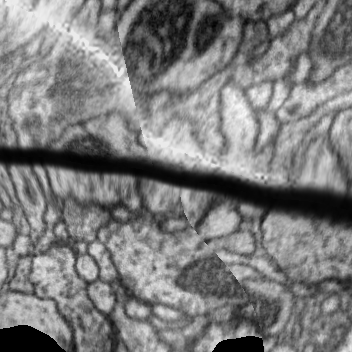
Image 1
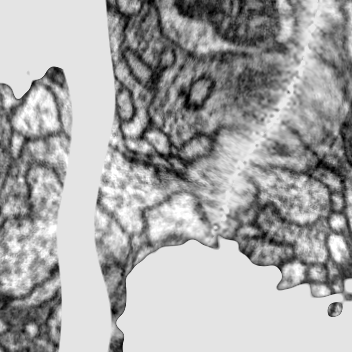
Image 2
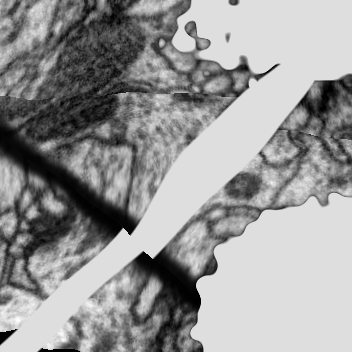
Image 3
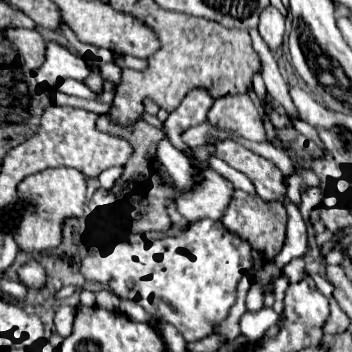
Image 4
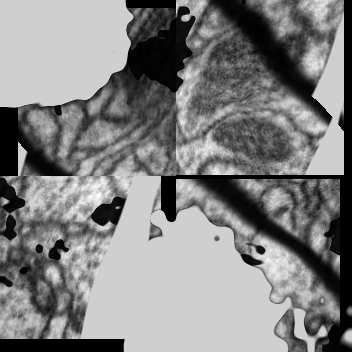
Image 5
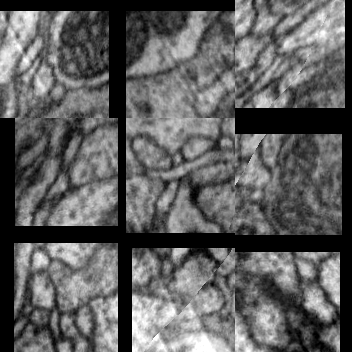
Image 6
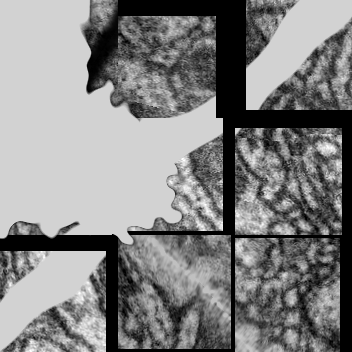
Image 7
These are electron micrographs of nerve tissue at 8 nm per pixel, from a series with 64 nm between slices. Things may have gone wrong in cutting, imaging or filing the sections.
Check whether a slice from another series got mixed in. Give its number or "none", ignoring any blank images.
7

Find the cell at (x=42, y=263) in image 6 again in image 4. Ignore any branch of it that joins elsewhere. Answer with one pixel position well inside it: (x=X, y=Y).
(x=301, y=177)

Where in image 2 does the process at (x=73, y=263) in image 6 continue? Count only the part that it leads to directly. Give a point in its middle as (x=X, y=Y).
(x=298, y=197)

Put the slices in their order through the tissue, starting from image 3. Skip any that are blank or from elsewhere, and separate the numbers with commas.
3, 5, 1, 2, 6, 4

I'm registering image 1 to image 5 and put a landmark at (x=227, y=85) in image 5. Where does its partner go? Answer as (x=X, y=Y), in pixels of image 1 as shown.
(x=69, y=92)

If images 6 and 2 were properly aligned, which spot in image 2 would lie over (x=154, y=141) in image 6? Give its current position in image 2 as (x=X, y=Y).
(x=190, y=134)

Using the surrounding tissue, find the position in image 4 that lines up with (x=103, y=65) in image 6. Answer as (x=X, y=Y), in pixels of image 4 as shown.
(x=222, y=9)

